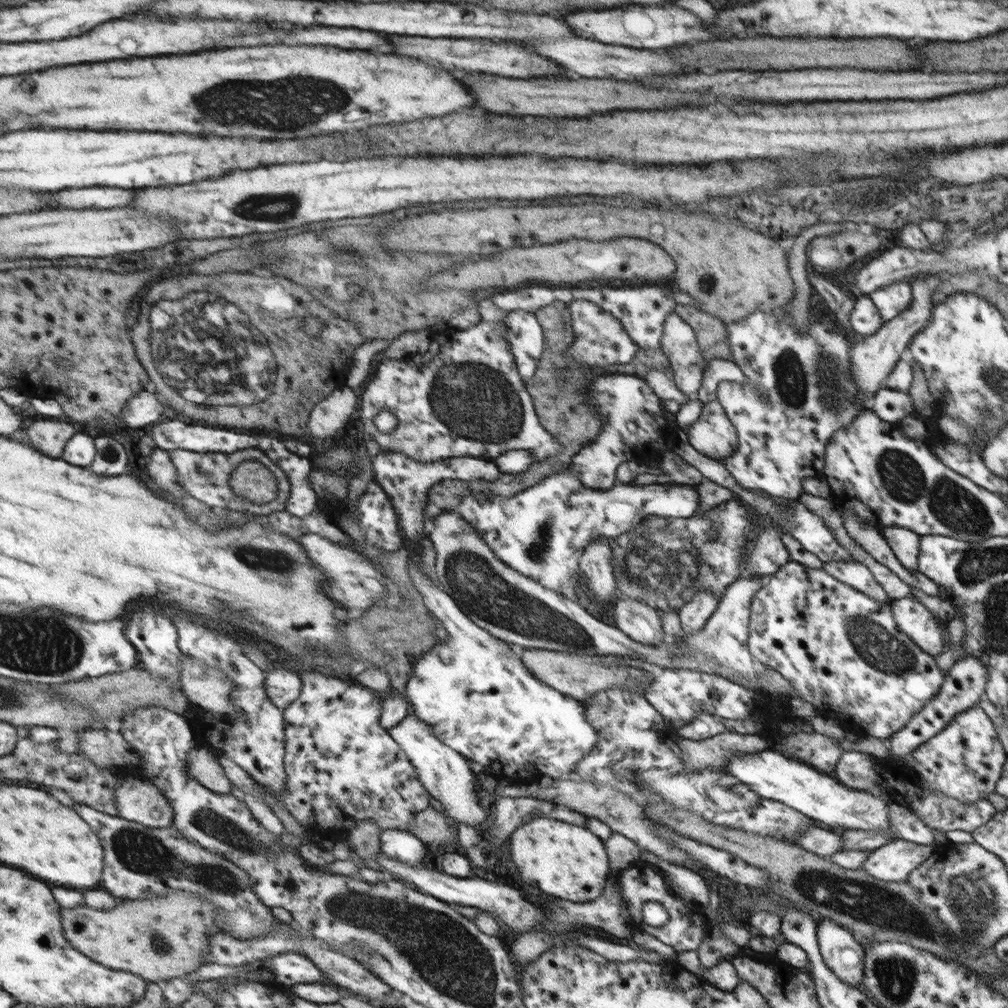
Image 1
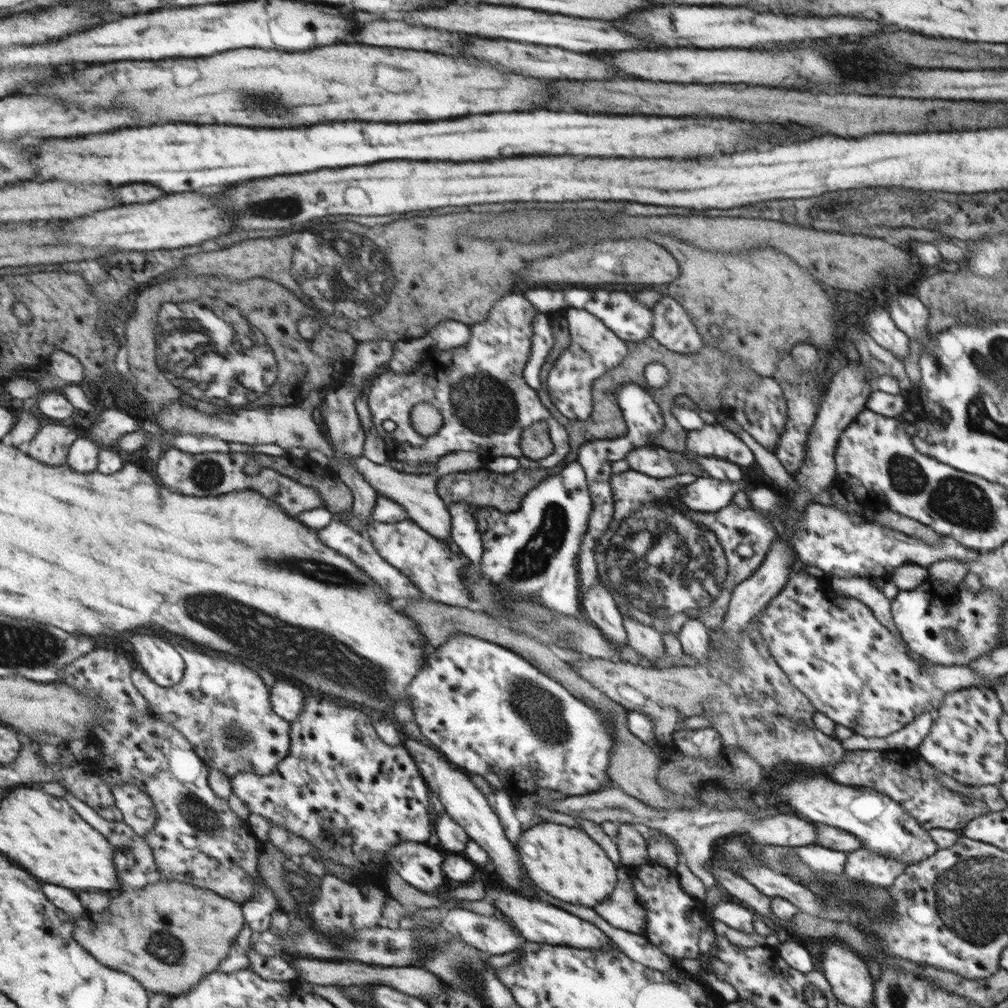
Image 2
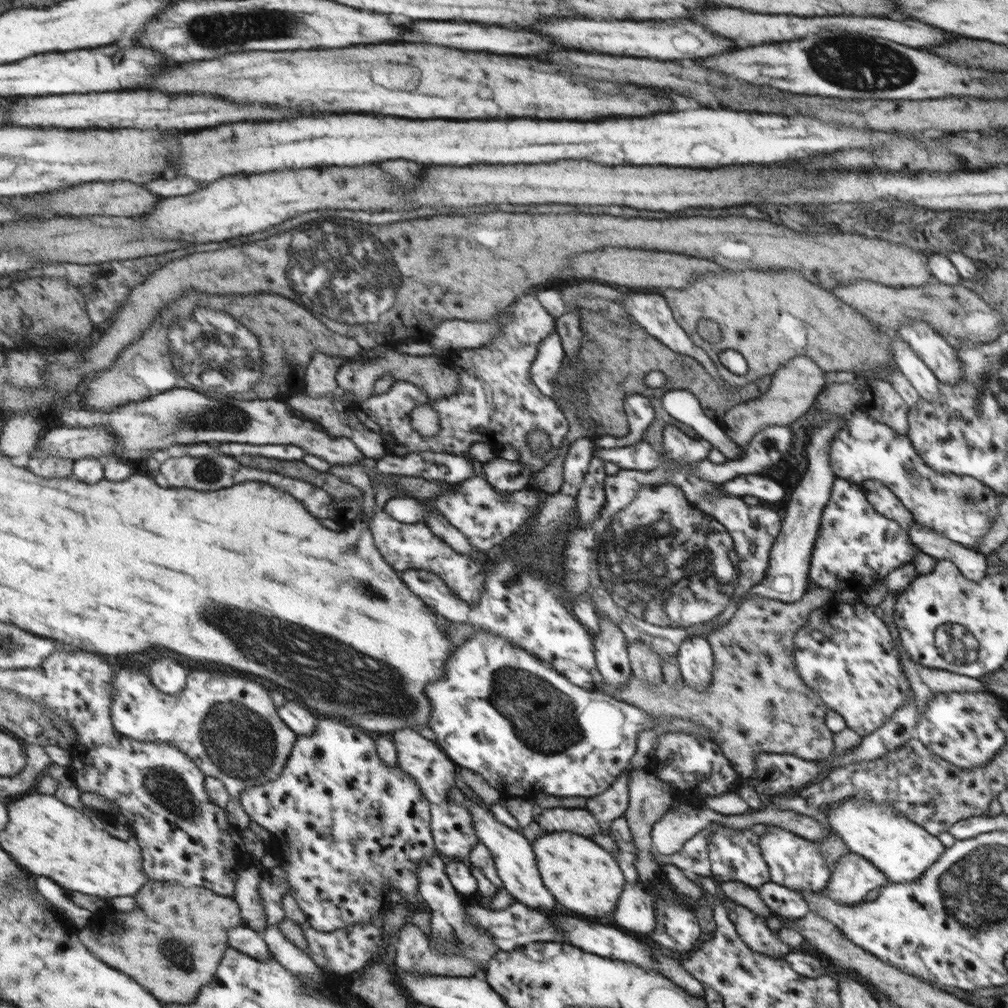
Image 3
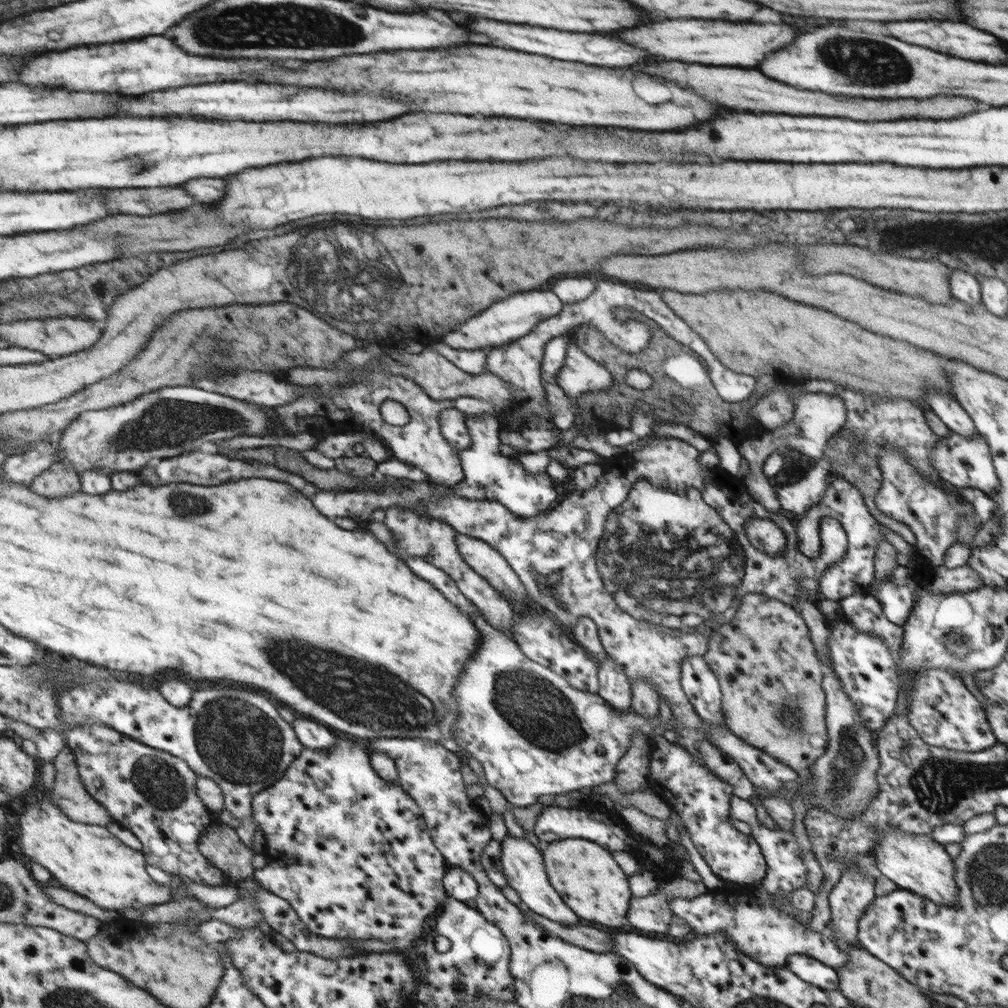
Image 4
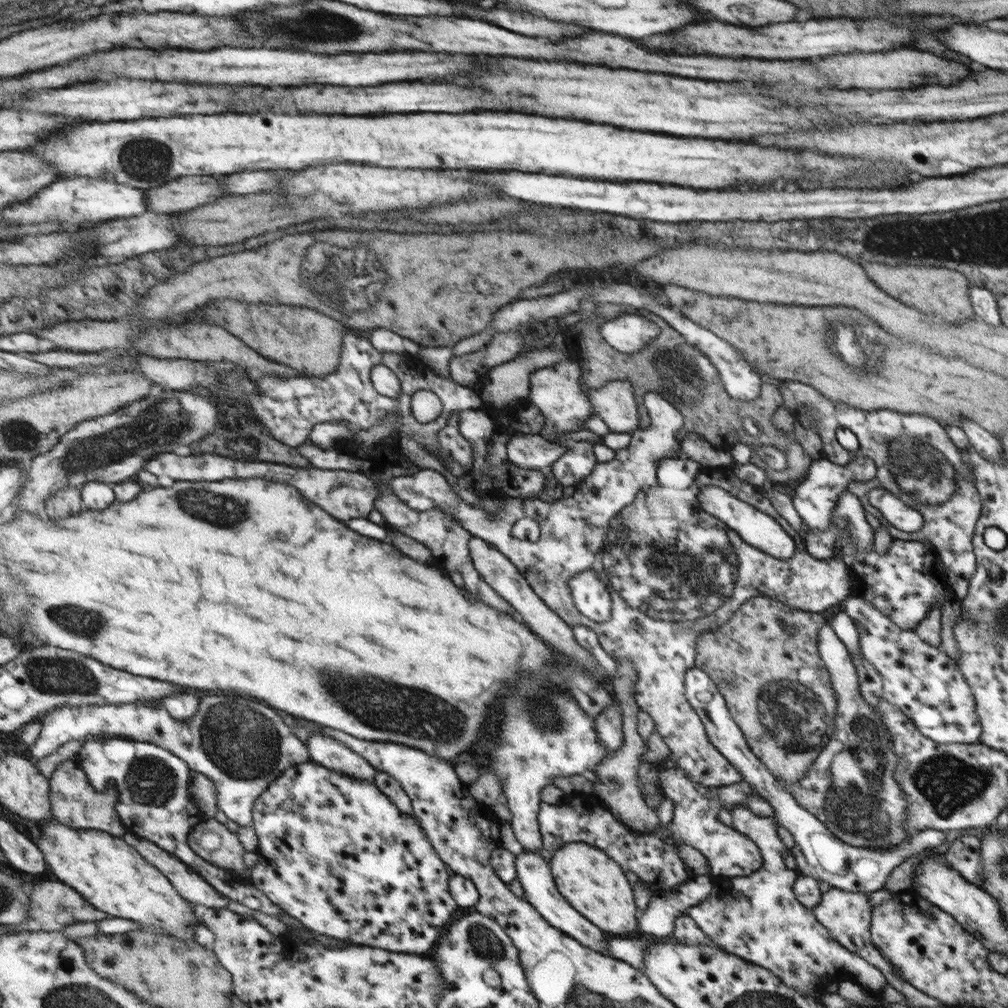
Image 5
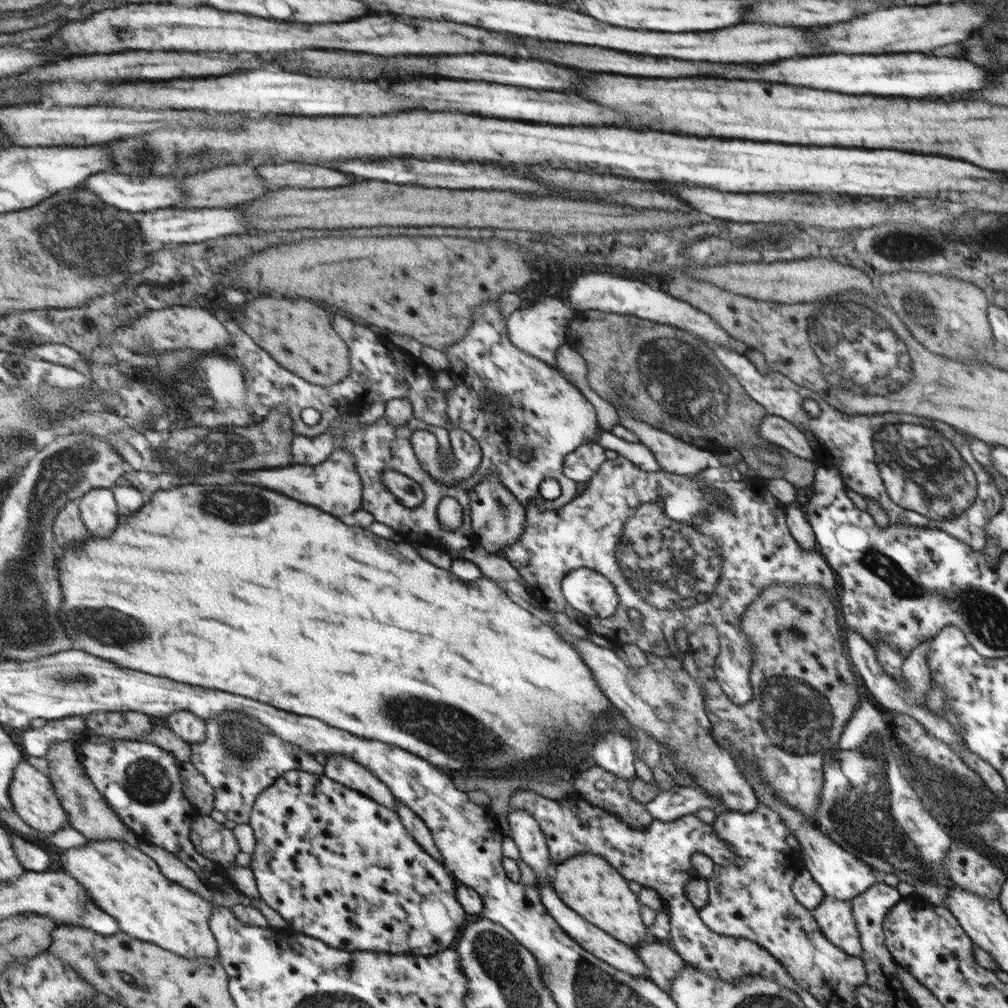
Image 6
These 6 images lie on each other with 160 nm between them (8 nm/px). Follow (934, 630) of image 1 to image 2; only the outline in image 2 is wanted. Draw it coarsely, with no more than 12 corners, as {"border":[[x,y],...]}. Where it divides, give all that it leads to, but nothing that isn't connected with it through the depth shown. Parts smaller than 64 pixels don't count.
{"border":[[925,580],[890,599],[921,659],[967,665],[998,646],[1000,594]]}

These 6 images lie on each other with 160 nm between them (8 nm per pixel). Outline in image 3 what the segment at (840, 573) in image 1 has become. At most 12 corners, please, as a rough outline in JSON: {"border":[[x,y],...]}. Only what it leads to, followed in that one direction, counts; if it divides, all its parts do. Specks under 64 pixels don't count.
{"border":[[886,622],[920,719],[938,692],[983,692],[976,678],[908,659],[898,629]]}

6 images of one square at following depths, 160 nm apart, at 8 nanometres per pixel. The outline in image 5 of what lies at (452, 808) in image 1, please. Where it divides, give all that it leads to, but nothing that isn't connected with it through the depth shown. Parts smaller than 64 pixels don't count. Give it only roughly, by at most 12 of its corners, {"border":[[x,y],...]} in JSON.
{"border":[[535,852],[514,857],[523,900],[547,924],[605,955],[604,933],[555,890]]}

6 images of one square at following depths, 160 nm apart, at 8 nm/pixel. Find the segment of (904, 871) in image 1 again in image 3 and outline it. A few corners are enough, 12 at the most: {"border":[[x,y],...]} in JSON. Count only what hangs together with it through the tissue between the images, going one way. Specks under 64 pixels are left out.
{"border":[[848,852],[825,896],[846,906],[888,884],[875,865]]}

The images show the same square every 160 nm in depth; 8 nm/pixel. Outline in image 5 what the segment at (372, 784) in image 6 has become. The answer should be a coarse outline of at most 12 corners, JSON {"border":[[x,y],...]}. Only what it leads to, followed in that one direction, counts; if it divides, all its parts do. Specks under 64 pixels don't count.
{"border":[[311,736],[312,762],[367,782],[378,770],[345,743]]}

